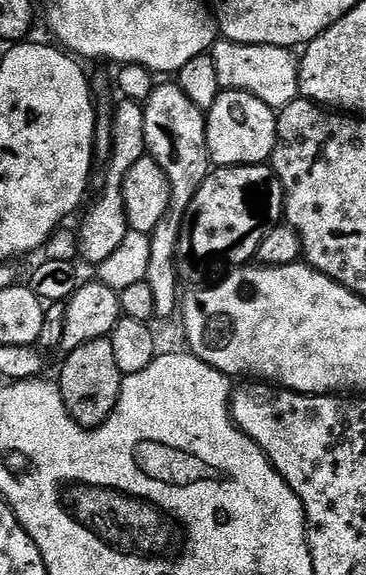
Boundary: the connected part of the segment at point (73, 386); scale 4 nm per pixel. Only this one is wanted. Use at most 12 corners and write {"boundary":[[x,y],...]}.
{"boundary":[[108,338],[81,346],[57,381],[78,426],[113,413],[123,375]]}

